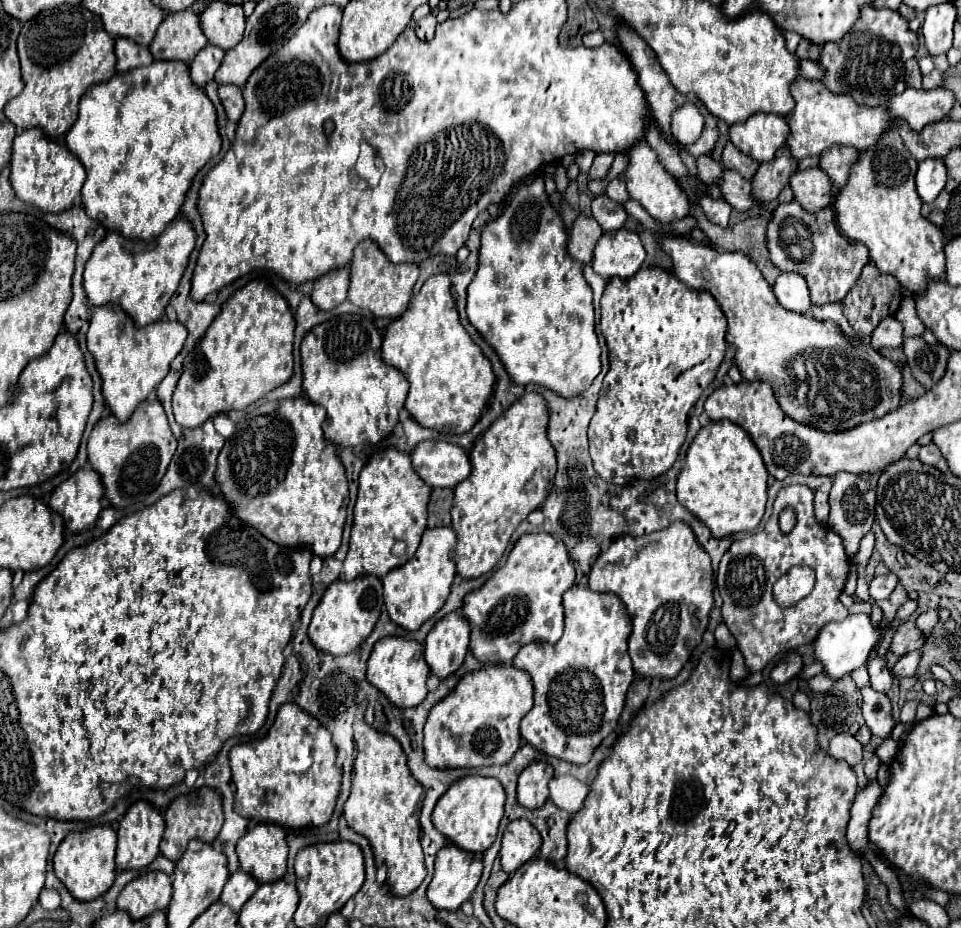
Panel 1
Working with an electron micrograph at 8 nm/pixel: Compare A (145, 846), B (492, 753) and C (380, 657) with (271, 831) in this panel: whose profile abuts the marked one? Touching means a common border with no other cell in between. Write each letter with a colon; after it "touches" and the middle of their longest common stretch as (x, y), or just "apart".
A: apart
B: apart
C: apart

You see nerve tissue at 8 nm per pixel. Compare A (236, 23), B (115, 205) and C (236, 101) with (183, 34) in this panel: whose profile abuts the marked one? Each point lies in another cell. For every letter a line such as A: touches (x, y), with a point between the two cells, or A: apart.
A: touches (202, 30)
B: touches (172, 59)
C: apart

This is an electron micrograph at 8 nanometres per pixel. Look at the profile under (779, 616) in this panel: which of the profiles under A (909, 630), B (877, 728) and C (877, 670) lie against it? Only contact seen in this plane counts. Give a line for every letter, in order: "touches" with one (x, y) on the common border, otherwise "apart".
A: apart
B: apart
C: apart

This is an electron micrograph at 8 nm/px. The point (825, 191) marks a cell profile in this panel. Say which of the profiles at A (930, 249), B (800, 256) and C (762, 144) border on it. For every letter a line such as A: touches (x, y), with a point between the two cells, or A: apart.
A: touches (834, 199)
B: touches (807, 210)
C: apart

